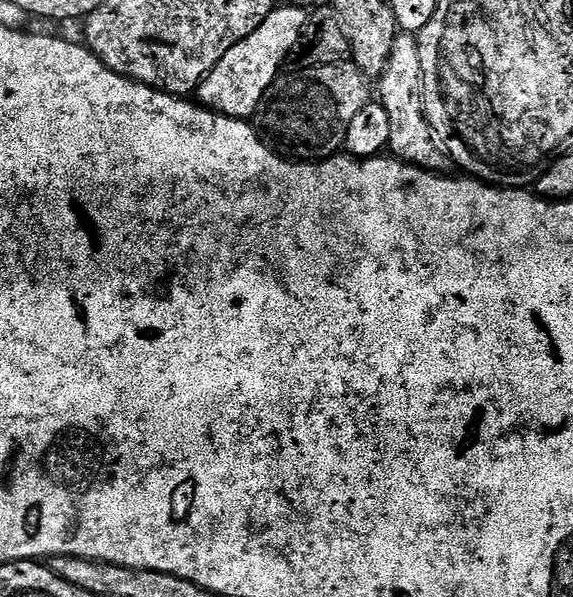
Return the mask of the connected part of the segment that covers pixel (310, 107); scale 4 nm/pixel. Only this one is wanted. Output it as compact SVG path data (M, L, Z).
M352 62L296 71L289 77L286 75L276 80L267 94L263 94L251 117L252 123L258 133L286 157L298 162L328 160L344 149L351 118L355 118L355 114L370 103L370 81Z

